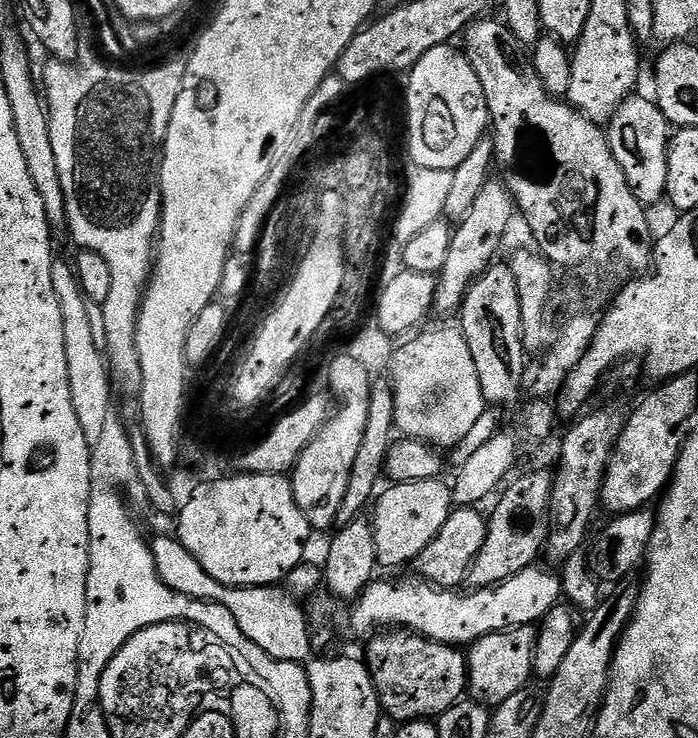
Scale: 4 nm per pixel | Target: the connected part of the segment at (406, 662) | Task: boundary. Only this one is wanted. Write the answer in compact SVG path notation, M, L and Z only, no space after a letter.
M407 630L381 631L373 635L367 644L366 663L376 687L376 694L380 697L381 709L392 720L407 722L438 718L446 710L450 710L450 706L459 704L465 699L468 687L468 658L459 647L440 644L436 640L428 639L427 636L420 636Z

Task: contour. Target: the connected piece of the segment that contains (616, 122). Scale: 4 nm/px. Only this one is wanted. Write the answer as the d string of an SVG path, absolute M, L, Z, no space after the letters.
M631 95L622 102L622 106L618 106L616 117L606 125L606 135L610 150L618 166L622 166L622 174L626 174L626 182L634 198L638 198L640 204L651 206L659 200L663 201L666 196L670 125L655 99L648 97L647 100L640 95Z

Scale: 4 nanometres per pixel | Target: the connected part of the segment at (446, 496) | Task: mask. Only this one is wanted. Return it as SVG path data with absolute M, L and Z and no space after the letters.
M437 478L426 482L410 482L409 484L392 484L379 493L375 501L376 549L377 565L384 568L400 568L403 564L411 565L438 538L438 530L446 526L446 518L450 518L454 507L452 489L443 479Z

